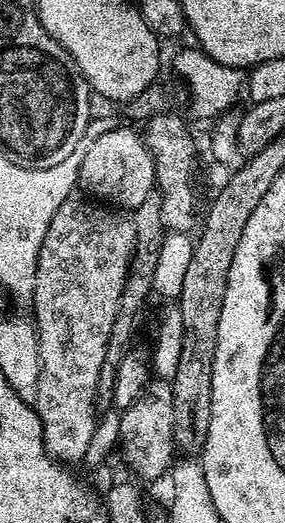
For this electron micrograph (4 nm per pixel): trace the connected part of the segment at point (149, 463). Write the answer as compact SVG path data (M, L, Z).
M159 377L150 382L139 399L119 415L121 453L123 451L128 465L143 479L159 479L163 474L166 476L176 462L176 410L174 386Z

